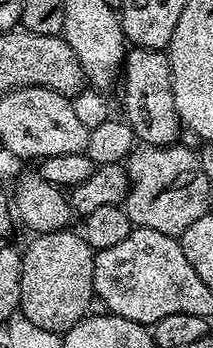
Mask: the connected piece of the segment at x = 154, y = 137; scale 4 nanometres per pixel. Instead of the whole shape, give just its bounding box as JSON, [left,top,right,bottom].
[121,47,183,147]

